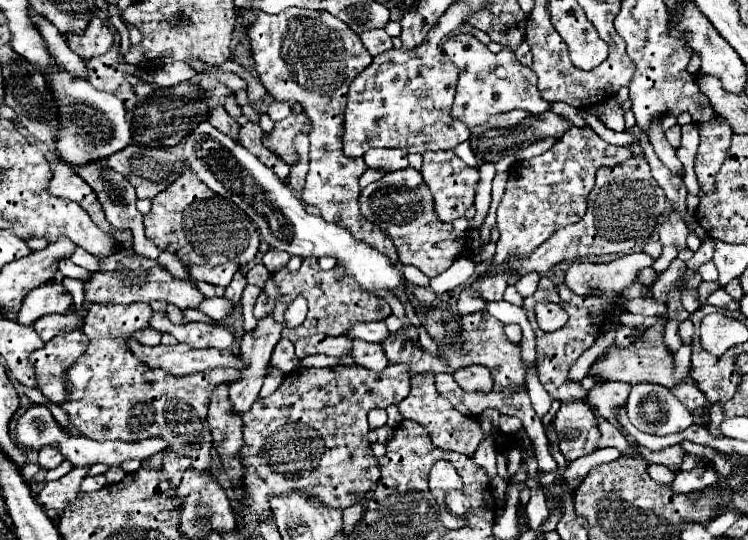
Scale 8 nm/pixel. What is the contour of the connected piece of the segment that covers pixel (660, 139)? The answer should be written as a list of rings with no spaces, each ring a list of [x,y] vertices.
[[[660,119],[654,121],[654,129],[650,129],[650,143],[658,155],[658,159],[674,173],[674,175],[680,175],[684,173],[684,165],[680,163],[680,159],[676,157],[676,151],[674,147],[666,141],[664,133],[662,133],[662,127],[660,127]]]

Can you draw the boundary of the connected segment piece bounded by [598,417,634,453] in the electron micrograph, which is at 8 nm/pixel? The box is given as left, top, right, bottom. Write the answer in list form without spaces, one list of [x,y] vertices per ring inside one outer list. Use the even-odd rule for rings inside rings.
[[[598,417],[598,425],[600,425],[600,447],[616,447],[622,453],[634,453],[634,445],[624,437],[624,433],[612,425],[610,421],[606,421],[604,417]]]

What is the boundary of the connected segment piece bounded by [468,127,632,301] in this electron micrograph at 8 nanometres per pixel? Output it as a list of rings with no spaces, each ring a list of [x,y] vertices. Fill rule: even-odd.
[[[570,127],[562,139],[556,141],[556,145],[552,149],[548,149],[546,153],[532,157],[528,161],[518,161],[514,163],[514,167],[510,169],[510,179],[506,185],[506,193],[498,205],[498,221],[496,221],[496,229],[500,231],[500,239],[496,243],[496,253],[492,257],[490,269],[494,269],[496,273],[492,275],[490,271],[484,275],[478,275],[474,281],[468,283],[470,291],[476,291],[482,299],[488,301],[498,301],[502,299],[502,293],[508,285],[508,279],[512,277],[512,269],[508,267],[514,259],[526,259],[538,245],[542,245],[542,241],[550,239],[552,233],[556,233],[558,229],[576,223],[584,213],[586,213],[586,199],[590,189],[594,187],[594,177],[596,171],[600,167],[614,167],[620,165],[622,161],[626,161],[628,157],[632,157],[630,149],[626,147],[618,147],[618,145],[606,145],[604,139],[600,139],[592,127]]]

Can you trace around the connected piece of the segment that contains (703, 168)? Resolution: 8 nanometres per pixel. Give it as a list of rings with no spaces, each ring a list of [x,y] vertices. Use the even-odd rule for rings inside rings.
[[[716,121],[716,123],[696,123],[700,131],[700,145],[694,159],[694,171],[698,185],[704,193],[710,193],[716,189],[716,175],[722,167],[722,161],[726,159],[726,151],[730,147],[732,129],[728,121]]]

